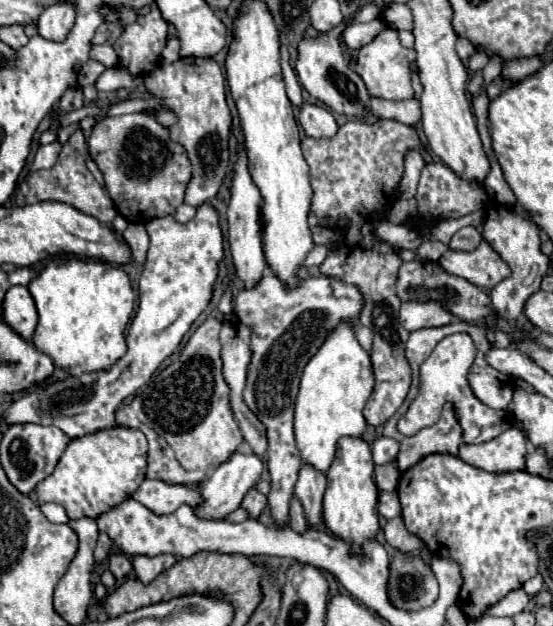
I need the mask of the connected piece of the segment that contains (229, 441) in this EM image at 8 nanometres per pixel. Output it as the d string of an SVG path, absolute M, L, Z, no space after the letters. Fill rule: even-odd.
M209 316L189 338L179 358L169 364L165 370L161 370L145 388L145 424L137 418L137 404L139 396L135 396L133 402L119 406L115 412L115 420L119 426L129 426L141 430L149 440L149 478L169 480L171 484L197 484L197 480L205 480L209 468L213 464L225 462L225 456L229 452L237 452L241 448L243 436L239 430L239 424L231 412L229 404L229 384L223 378L223 364L221 364L221 342L219 342L219 330L223 322Z

